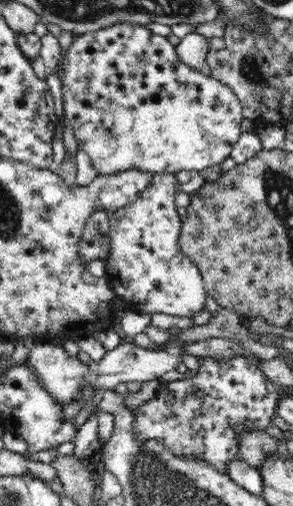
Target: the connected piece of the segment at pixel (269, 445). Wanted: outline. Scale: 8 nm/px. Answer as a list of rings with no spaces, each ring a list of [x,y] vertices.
[[[243,432],[238,437],[238,446],[241,451],[241,460],[248,465],[260,469],[267,456],[277,453],[276,439],[267,432]]]

